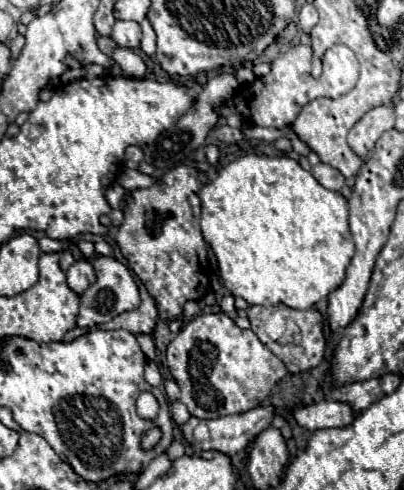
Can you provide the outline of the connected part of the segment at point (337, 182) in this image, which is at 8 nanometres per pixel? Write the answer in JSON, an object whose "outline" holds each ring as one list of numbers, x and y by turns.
{"outline":[[317,164,311,168,311,174,317,178,317,182,321,182,321,186,325,186,327,190,333,190,333,192,339,192,345,184,345,178,339,170,327,166,327,164]]}

